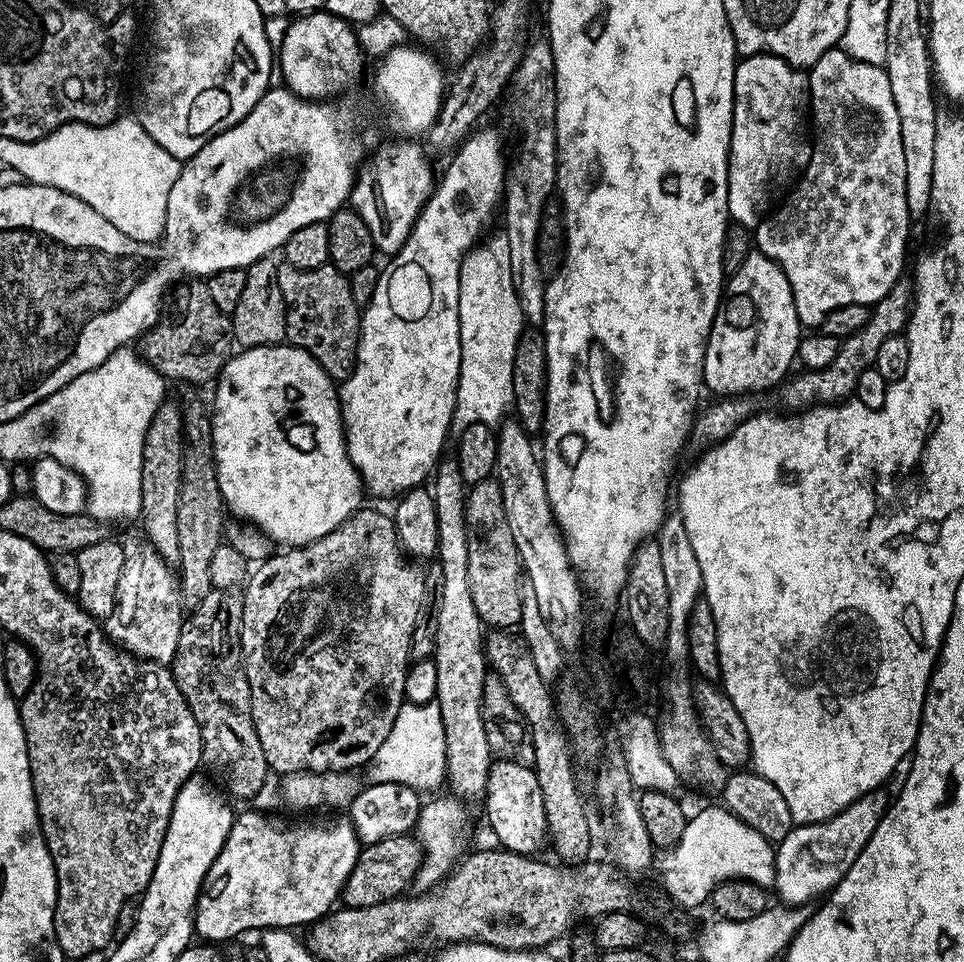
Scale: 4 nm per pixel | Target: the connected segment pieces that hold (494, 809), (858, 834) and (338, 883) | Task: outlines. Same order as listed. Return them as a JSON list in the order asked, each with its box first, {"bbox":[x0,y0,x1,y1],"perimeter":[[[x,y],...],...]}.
[{"bbox":[482,758,548,854],"perimeter":[[[507,758],[493,759],[482,797],[488,824],[499,847],[521,854],[536,854],[548,840],[546,806],[542,806],[542,786],[538,786],[535,767]]]},{"bbox":[774,790,890,906],"perimeter":[[[884,790],[868,792],[864,796],[859,796],[850,806],[843,808],[834,818],[817,824],[796,824],[790,830],[790,834],[786,834],[784,841],[775,845],[776,884],[774,892],[781,896],[780,900],[788,906],[808,904],[816,900],[815,896],[823,897],[831,892],[836,883],[850,870],[850,866],[854,866],[858,854],[862,854],[866,842],[870,842],[874,830],[878,830],[878,822],[887,812],[889,803],[890,796],[887,796]]]},{"bbox":[194,812,362,942],"perimeter":[[[244,812],[241,816],[239,813],[233,819],[232,829],[218,858],[214,858],[206,874],[204,885],[200,887],[194,917],[195,935],[204,942],[221,942],[255,928],[296,930],[299,924],[311,926],[327,915],[339,901],[362,847],[347,815],[337,816],[340,817],[312,821],[300,818],[297,824],[287,824],[284,820],[271,820],[260,812]]]}]

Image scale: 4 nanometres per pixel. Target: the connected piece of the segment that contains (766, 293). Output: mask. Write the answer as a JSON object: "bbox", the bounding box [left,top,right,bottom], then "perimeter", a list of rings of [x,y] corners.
{"bbox":[703,250,802,398],"perimeter":[[[754,250],[733,276],[727,277],[722,296],[720,309],[716,312],[704,346],[703,387],[716,392],[712,394],[720,398],[764,392],[772,387],[775,389],[789,375],[788,367],[792,360],[794,364],[797,359],[802,339],[802,325],[794,310],[794,294],[790,290],[790,282],[786,282],[786,274],[782,274],[770,258]]]}

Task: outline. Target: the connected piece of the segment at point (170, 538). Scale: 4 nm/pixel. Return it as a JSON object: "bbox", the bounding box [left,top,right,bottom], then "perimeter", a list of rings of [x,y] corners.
{"bbox":[139,402,184,566],"perimeter":[[[165,402],[160,405],[150,422],[150,430],[146,430],[146,442],[142,446],[142,506],[139,519],[144,520],[144,532],[147,543],[158,550],[158,554],[170,566],[180,563],[178,554],[178,494],[182,482],[182,458],[184,457],[184,423],[180,413],[180,405],[176,402]]]}

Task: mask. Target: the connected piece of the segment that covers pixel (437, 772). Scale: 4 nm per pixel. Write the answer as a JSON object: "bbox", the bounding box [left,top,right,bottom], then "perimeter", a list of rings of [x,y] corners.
{"bbox":[370,702,446,794],"perimeter":[[[405,702],[400,705],[386,742],[378,746],[376,757],[370,761],[371,768],[371,779],[375,783],[394,782],[410,786],[421,794],[435,793],[437,791],[435,788],[445,783],[446,734],[442,730],[442,714],[435,702],[427,704]]]}

